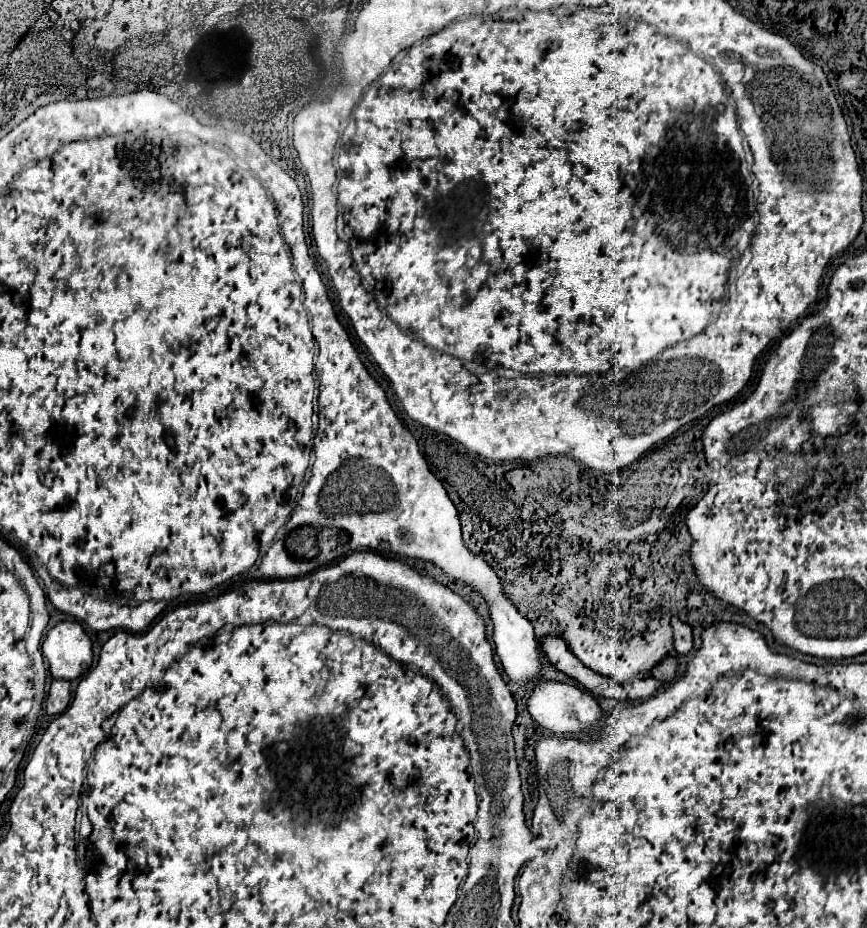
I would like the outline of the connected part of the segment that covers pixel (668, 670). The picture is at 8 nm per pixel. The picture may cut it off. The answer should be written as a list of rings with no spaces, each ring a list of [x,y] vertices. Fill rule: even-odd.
[[[665,657],[659,665],[655,665],[655,669],[651,669],[651,675],[659,681],[673,681],[677,677],[677,659]]]

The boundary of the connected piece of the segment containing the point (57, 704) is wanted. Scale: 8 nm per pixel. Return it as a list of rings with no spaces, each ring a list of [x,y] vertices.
[[[55,679],[51,683],[51,689],[49,689],[49,697],[45,701],[45,711],[47,715],[59,715],[63,713],[67,707],[69,707],[69,701],[71,701],[71,693],[69,693],[69,681],[63,681],[63,679]]]

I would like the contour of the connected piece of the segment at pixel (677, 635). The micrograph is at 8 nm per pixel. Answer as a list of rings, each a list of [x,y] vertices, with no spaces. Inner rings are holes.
[[[673,617],[671,619],[671,627],[673,627],[673,645],[675,645],[675,651],[681,653],[681,655],[687,655],[691,649],[693,649],[693,635],[691,635],[691,627],[681,623],[679,617]]]

